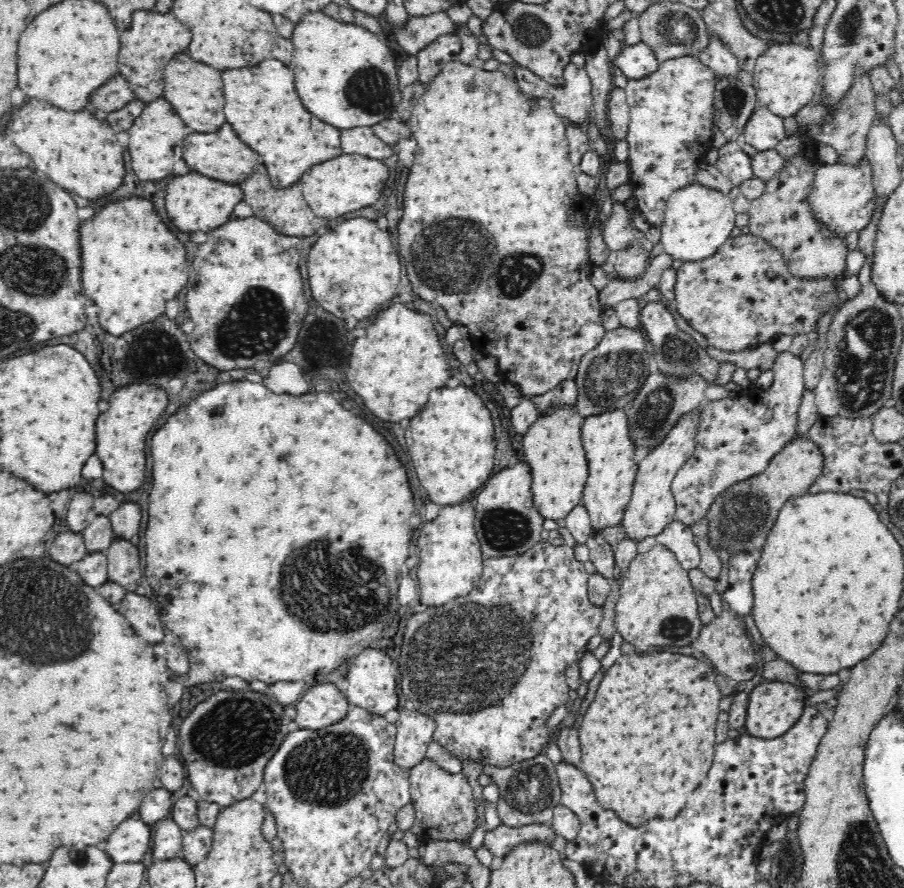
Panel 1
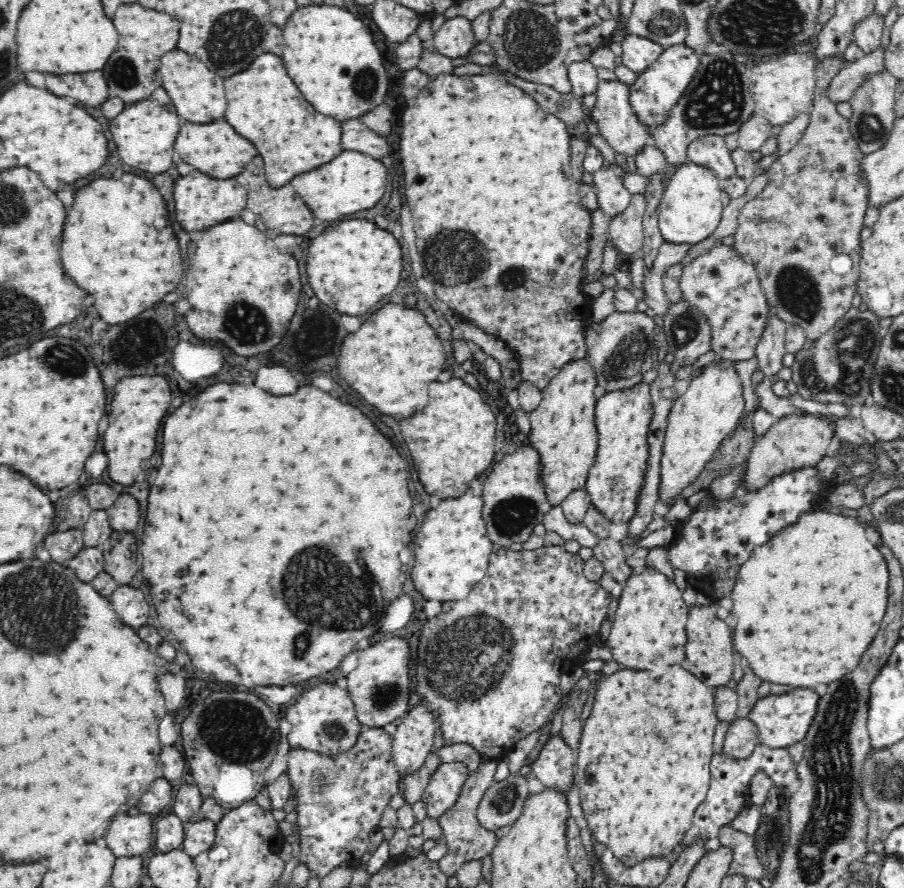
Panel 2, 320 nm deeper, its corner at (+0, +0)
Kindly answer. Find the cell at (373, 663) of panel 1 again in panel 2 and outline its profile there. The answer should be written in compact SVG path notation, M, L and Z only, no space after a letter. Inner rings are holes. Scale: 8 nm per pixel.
M400 638L382 640L358 654L358 666L348 674L348 693L362 727L384 727L409 710L412 686L408 678L408 644Z

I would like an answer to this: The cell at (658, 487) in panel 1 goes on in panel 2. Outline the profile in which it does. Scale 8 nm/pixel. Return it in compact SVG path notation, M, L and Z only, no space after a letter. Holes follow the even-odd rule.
M722 359L702 367L700 374L690 382L682 395L676 397L672 405L664 435L660 482L657 486L660 500L666 506L672 506L680 492L698 480L722 440L735 429L745 412L743 387L734 364Z

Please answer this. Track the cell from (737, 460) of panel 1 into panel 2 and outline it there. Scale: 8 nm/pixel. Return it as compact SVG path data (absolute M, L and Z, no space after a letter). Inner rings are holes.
M776 315L770 316L770 322L762 334L762 340L756 348L759 369L767 376L778 374L784 368L785 332L788 324Z

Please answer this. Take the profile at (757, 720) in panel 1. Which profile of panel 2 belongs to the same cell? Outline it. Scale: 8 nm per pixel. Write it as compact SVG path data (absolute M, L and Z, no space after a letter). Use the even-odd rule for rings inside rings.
M796 688L786 694L768 695L759 698L751 708L748 716L757 726L757 737L760 743L769 747L789 747L807 735L818 707L818 694L812 688Z

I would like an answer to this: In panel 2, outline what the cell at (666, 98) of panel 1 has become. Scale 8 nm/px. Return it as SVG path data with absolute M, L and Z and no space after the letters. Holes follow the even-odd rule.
M685 43L674 45L664 49L656 62L653 62L644 72L641 72L634 79L634 82L628 84L629 105L632 107L637 121L649 130L650 140L653 138L651 133L658 128L662 128L668 122L672 108L678 104L678 100L682 98L682 94L686 92L686 88L692 82L700 60L694 50L686 46Z

